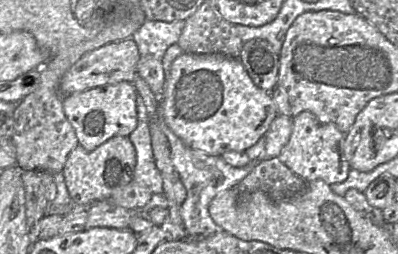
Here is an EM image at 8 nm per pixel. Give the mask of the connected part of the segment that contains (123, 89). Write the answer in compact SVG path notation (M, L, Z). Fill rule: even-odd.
M121 81L63 96L63 109L79 144L93 151L113 136L128 137L138 123L137 94L133 83Z

